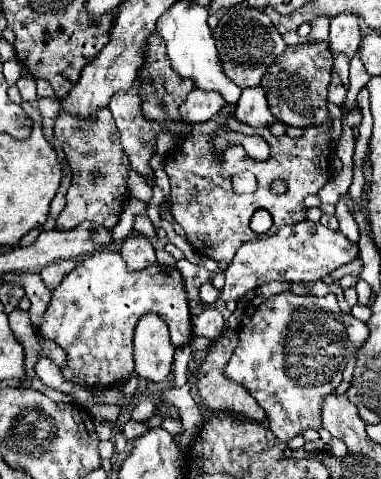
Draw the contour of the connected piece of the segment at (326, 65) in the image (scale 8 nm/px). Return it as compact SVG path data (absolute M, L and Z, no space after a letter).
M304 42L288 46L272 66L268 66L260 86L266 92L268 108L278 122L296 128L318 126L328 118L326 108L326 88L332 80L332 54L326 42Z

